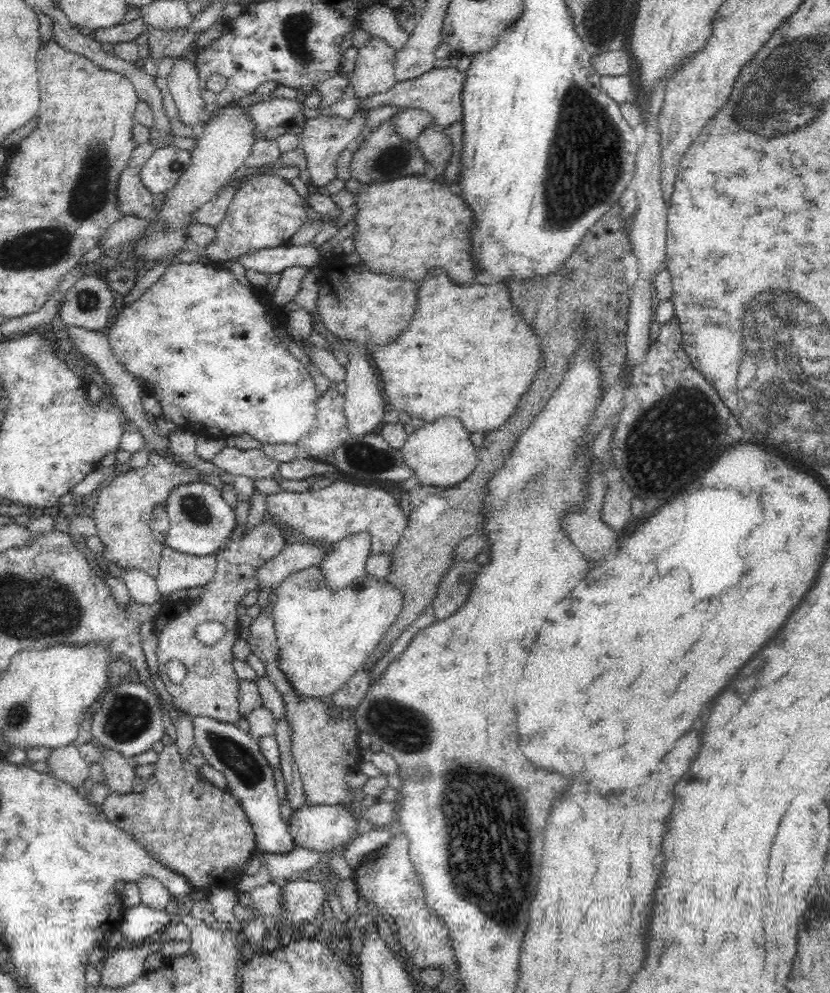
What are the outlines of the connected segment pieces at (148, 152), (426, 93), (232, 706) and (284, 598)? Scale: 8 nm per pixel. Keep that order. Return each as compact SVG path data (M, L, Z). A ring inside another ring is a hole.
M140 144L120 176L116 186L116 207L120 219L130 215L140 220L150 219L154 214L155 196L140 181L141 168L150 160L155 148L152 144Z
M437 68L422 74L419 78L397 82L390 90L372 95L359 102L361 110L369 110L379 106L398 106L426 111L433 118L434 125L438 128L450 126L462 118L460 92L465 80L465 74L456 68Z
M264 518L259 526L256 526L246 537L238 537L234 542L228 544L228 548L224 548L217 556L216 571L213 574L212 580L203 586L203 591L196 603L189 601L180 601L172 606L164 606L162 612L158 613L156 619L153 620L154 633L157 638L157 661L158 675L164 682L170 696L174 698L174 704L182 713L187 713L192 716L206 716L218 720L220 722L228 722L228 724L236 725L239 720L246 718L240 709L238 709L238 677L234 673L232 661L235 660L232 654L232 647L240 638L238 631L238 620L236 616L236 604L242 601L242 596L256 590L256 579L254 572L263 566L268 560L275 558L287 545L286 538L281 529L268 518ZM207 621L217 621L225 624L226 634L215 645L211 647L204 646L198 642L194 635L194 628L198 624ZM171 660L178 660L184 664L186 673L184 680L179 684L172 683L166 670L166 664Z
M318 566L292 572L273 593L273 626L278 643L276 663L292 685L296 697L332 695L363 668L402 610L402 595L385 580L362 575L350 586L330 591Z

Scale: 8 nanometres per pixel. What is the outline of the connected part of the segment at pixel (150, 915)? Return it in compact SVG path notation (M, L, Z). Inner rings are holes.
M141 904L125 908L117 927L122 934L124 944L136 944L144 942L146 938L168 925L171 917L167 911L156 911Z

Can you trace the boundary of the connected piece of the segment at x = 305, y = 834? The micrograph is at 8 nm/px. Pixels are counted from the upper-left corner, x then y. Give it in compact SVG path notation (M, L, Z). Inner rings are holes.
M304 804L298 810L291 808L288 816L288 831L292 835L294 848L298 847L316 853L326 854L332 849L343 848L345 843L353 837L354 830L358 828L358 822L354 818L354 812L342 807L342 805L328 804Z

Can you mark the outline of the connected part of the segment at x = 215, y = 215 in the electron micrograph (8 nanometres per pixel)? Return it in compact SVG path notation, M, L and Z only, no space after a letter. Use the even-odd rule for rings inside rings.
M248 175L244 178L235 178L226 182L210 202L198 207L198 210L193 214L193 222L206 224L206 226L218 226L222 222L237 190L246 180L248 180Z

